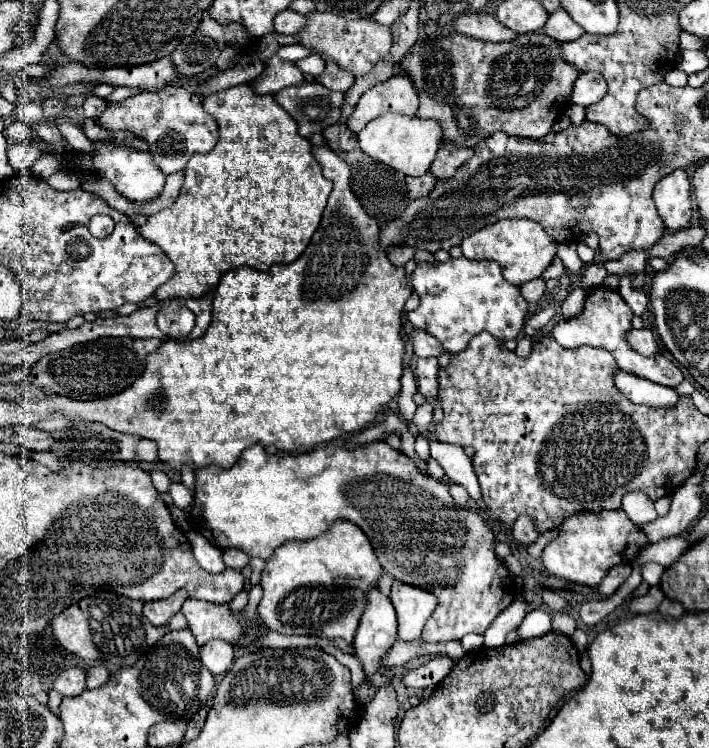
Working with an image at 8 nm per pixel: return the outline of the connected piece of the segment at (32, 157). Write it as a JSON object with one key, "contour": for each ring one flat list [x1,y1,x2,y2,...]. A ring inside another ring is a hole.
{"contour":[[10,144,8,146,8,160,14,172,28,172,38,158,38,144]]}

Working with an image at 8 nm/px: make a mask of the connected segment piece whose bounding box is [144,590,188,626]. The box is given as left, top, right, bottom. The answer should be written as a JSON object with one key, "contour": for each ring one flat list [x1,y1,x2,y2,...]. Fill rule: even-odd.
{"contour":[[178,590,172,594,172,598,166,600,154,600,154,602,146,602,144,604,144,616,154,624,154,626,166,626,168,620,180,612,184,600,188,598,188,594,184,590]]}

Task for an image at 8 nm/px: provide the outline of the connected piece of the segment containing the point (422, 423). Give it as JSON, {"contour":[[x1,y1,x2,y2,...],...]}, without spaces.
{"contour":[[436,398,436,402,434,402,434,404,424,402,422,406,418,406,418,410,416,410,416,414,414,414,412,424,416,422,416,428,418,428,422,434,426,434,426,430,430,428,430,422,432,422,432,410,434,410,434,406,440,406,440,400,438,400,438,398]]}

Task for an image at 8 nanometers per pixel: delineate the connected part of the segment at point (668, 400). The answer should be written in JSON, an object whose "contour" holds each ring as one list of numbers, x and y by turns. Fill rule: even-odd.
{"contour":[[622,370,614,372,614,384,628,400,650,408,674,408,680,398,674,388,652,384,650,380,640,380,640,376,632,376,630,372]]}

